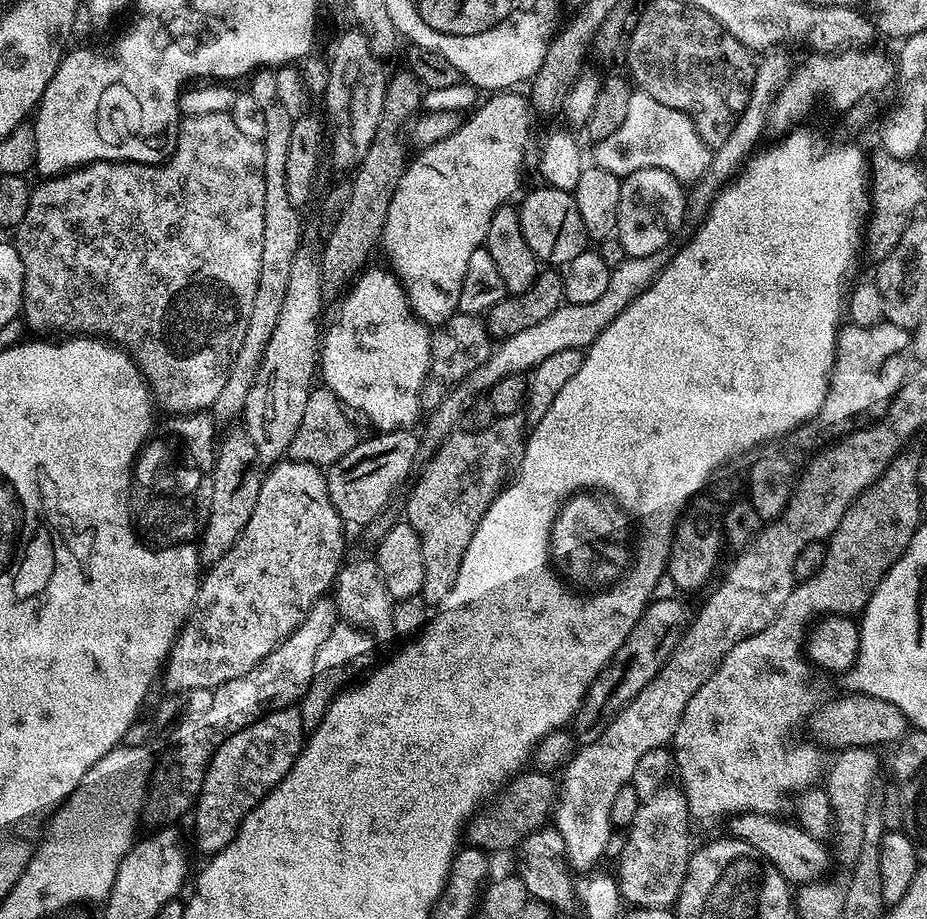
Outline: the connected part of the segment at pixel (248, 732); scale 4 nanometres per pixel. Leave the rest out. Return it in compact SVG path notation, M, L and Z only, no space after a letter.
M299 707L277 708L253 720L252 723L238 730L233 736L226 738L217 748L206 770L203 791L196 799L194 815L196 814L196 844L207 854L221 852L229 842L236 837L243 820L253 812L261 800L272 789L278 787L282 778L294 766L300 756L300 750L306 743L306 733L302 726Z

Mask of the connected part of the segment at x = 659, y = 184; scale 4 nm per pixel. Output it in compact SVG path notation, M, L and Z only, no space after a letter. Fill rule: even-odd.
M645 168L643 172L632 172L621 179L618 240L620 236L620 244L628 256L664 252L673 243L672 235L684 220L686 192L680 188L683 187L678 186L670 173L658 168ZM668 243L670 244L667 246Z

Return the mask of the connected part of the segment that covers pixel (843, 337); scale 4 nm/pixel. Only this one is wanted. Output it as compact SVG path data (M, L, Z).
M887 322L868 326L845 323L843 331L838 334L836 345L835 370L828 377L829 392L824 402L823 411L837 414L857 408L864 408L871 401L877 399L879 385L877 383L877 365L884 357L891 353L899 357L904 347L910 344L910 332L904 328Z

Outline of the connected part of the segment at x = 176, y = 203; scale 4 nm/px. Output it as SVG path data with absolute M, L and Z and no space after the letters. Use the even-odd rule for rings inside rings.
M228 112L184 116L179 121L179 128L176 149L161 168L144 168L148 166L136 162L89 164L68 172L72 178L72 184L68 184L68 196L52 196L52 188L45 188L42 182L37 183L31 189L22 222L14 229L14 245L25 268L22 319L31 331L32 328L36 331L33 333L91 334L96 338L111 338L138 365L152 389L155 403L173 414L187 414L211 409L214 398L218 398L218 394L222 394L222 386L226 386L228 371L242 346L242 338L246 338L254 294L258 294L258 270L262 270L266 178L263 143L246 138Z

